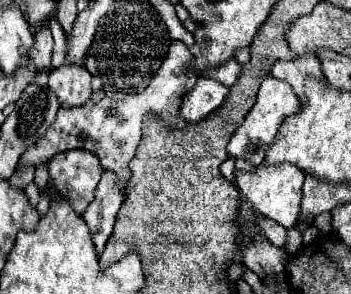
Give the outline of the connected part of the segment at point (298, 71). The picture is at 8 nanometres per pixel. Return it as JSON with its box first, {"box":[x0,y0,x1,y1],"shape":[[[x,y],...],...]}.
{"box":[270,56,324,96],"shape":[[[298,56],[296,60],[278,60],[272,68],[270,68],[270,74],[274,78],[280,78],[284,82],[288,82],[296,96],[304,96],[302,92],[302,86],[304,86],[304,80],[308,76],[314,76],[314,78],[320,78],[324,80],[324,74],[320,70],[320,62],[316,56]]]}

